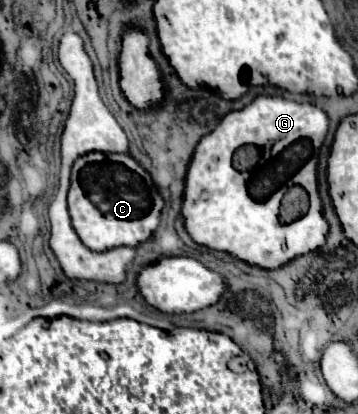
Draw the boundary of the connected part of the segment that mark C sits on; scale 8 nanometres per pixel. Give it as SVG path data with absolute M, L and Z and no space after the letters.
M86 153L72 167L72 179L70 179L70 191L68 191L68 213L72 219L74 231L78 233L80 241L88 249L106 251L120 245L138 247L136 243L144 243L154 235L160 223L162 207L164 207L164 199L158 193L156 185L152 183L148 171L140 167L140 163L138 163L138 171L132 171L132 169L128 171L126 167L108 161L104 153Z

